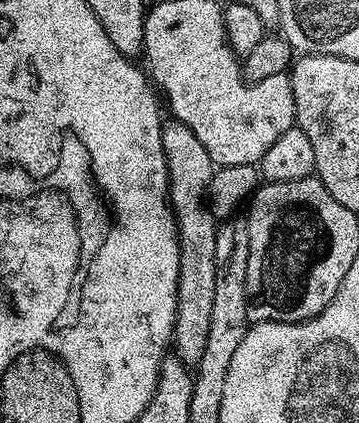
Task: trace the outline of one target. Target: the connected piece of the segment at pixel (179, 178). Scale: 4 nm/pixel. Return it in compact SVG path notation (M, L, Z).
M178 121L164 122L161 145L167 162L167 193L175 224L179 230L179 280L177 281L177 309L173 349L184 365L193 369L205 353L209 338L209 320L213 313L213 288L217 282L217 220L211 212L211 179L217 165L209 157L205 145L197 141L193 129Z

